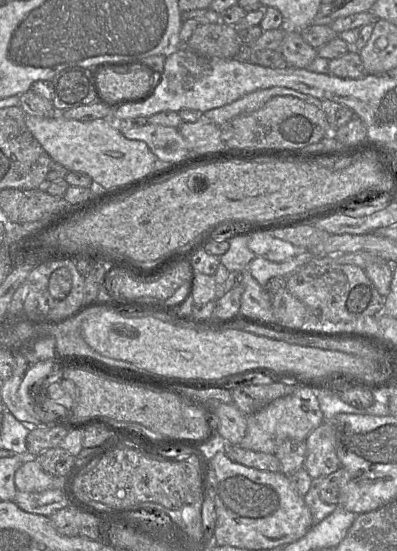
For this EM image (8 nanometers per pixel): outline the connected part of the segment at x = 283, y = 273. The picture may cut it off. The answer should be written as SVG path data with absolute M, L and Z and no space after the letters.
M308 250L298 253L283 262L272 262L262 257L255 257L247 266L254 279L264 287L268 280L275 276L287 277L299 266L310 262L313 255Z

